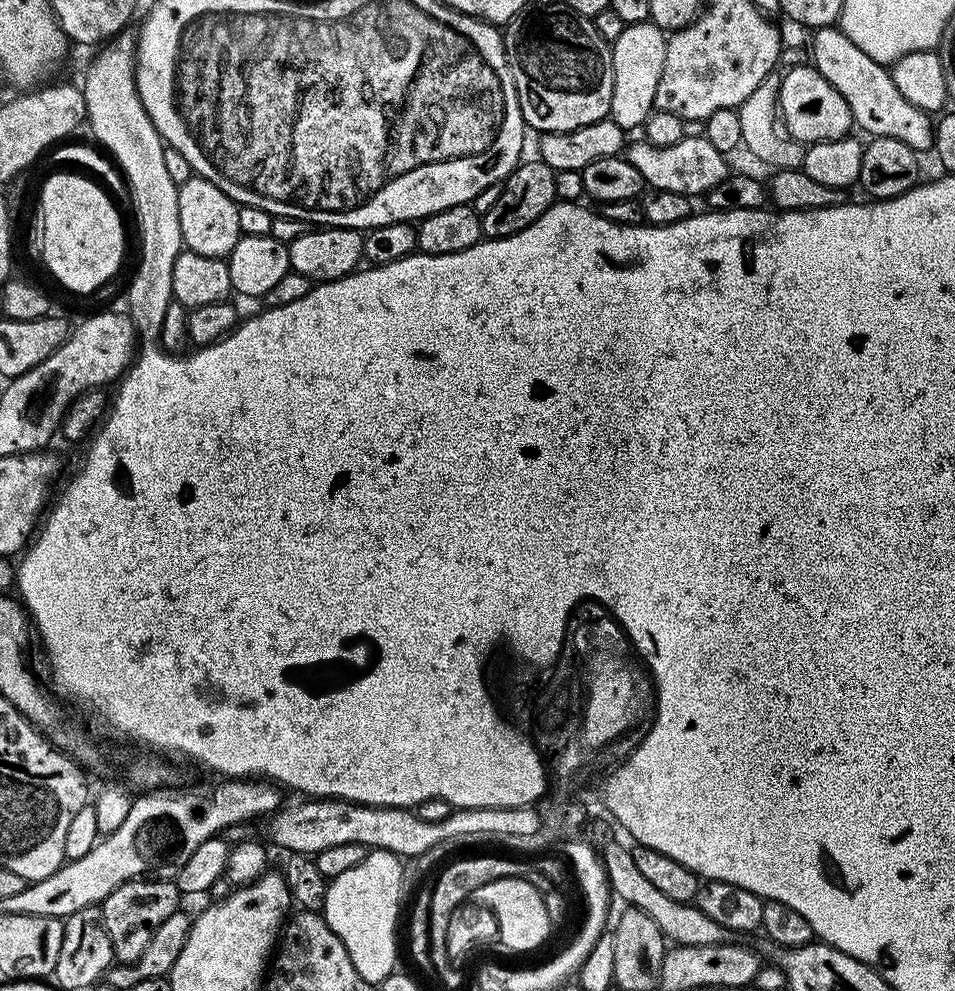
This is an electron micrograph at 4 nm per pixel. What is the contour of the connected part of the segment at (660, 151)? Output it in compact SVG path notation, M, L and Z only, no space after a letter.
M688 134L675 144L662 148L640 138L637 144L627 145L626 159L634 166L634 170L638 170L638 174L642 174L648 188L674 190L674 194L686 194L693 198L703 197L730 175L725 153L716 150L704 134Z

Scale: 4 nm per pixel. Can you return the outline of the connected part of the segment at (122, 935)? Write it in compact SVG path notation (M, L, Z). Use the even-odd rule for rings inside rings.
M141 878L118 886L118 890L111 892L99 905L104 929L106 934L110 934L113 957L122 964L133 964L142 958L142 950L146 950L150 938L154 938L154 930L158 930L170 914L177 912L181 907L180 900L182 893L172 880Z

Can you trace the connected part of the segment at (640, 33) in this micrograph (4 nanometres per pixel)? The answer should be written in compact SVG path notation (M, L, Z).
M645 22L624 27L616 40L611 41L614 94L610 119L625 130L639 129L652 115L658 90L658 78L666 58L666 33L657 24Z

